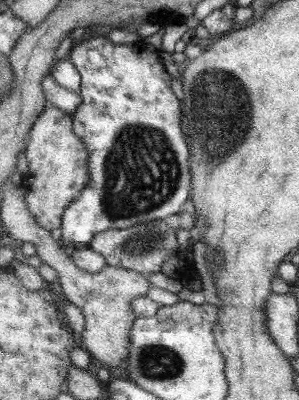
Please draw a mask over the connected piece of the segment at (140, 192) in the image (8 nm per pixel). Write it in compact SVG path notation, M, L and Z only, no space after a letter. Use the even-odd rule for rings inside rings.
M101 33L73 46L66 57L80 76L81 104L71 113L71 131L87 151L89 180L63 212L58 228L62 242L85 246L101 232L177 215L189 194L189 150L181 132L183 126L179 126L179 100L169 88L169 76L159 62L157 50L147 48L141 39L132 44L115 44Z

